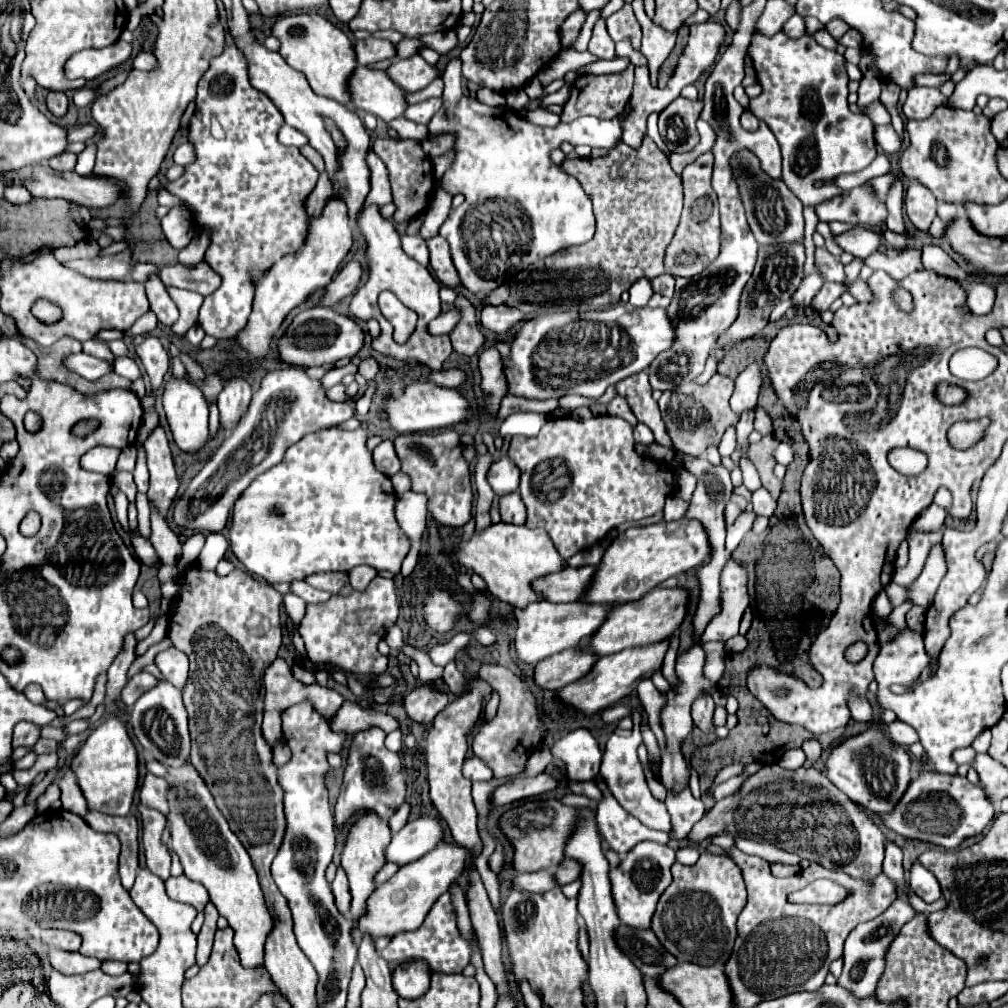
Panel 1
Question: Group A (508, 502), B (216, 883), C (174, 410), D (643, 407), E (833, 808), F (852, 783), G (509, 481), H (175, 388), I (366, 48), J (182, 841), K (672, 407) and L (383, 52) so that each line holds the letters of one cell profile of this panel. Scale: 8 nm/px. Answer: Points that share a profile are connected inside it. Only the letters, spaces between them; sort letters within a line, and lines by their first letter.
A
B J
C H
D
E
F
G
I L
K

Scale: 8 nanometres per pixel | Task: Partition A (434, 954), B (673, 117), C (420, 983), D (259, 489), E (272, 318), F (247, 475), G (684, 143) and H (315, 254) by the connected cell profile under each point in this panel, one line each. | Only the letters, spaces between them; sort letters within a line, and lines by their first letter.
A
B G
C
D
E H
F

